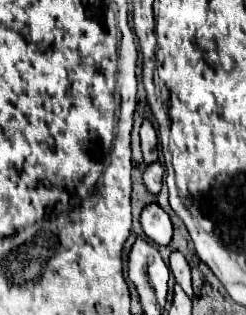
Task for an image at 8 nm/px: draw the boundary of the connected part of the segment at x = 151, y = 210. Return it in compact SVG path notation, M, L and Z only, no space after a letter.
M158 205L144 207L140 223L142 223L146 237L152 239L156 245L168 245L170 243L172 223L170 223L170 217L166 215L164 209L160 209Z

